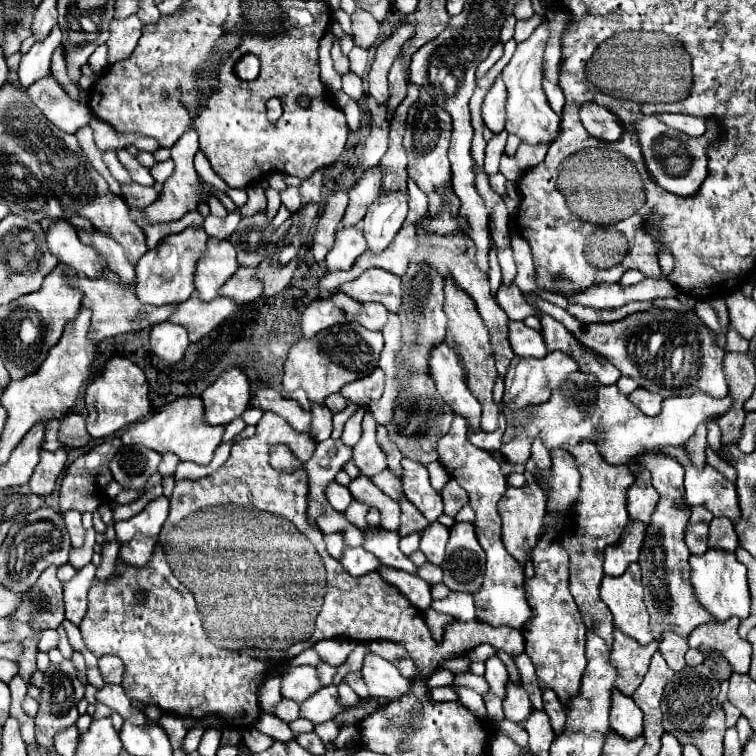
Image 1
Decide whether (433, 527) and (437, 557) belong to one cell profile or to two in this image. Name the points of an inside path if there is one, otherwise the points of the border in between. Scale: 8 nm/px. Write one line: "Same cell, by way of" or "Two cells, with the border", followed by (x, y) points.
Same cell, by way of (430, 542)

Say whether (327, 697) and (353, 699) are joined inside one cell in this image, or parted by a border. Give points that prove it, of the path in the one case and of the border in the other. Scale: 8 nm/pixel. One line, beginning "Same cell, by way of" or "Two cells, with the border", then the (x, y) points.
Two cells, with the border (337, 687), (337, 691), (339, 694), (339, 703), (341, 703), (345, 709)

